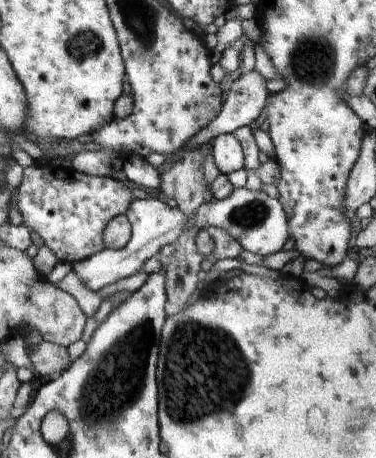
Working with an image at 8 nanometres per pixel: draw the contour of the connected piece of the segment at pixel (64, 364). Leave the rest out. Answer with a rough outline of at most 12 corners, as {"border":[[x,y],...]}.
{"border":[[42,340],[29,351],[36,375],[50,377],[70,364],[64,346]]}

